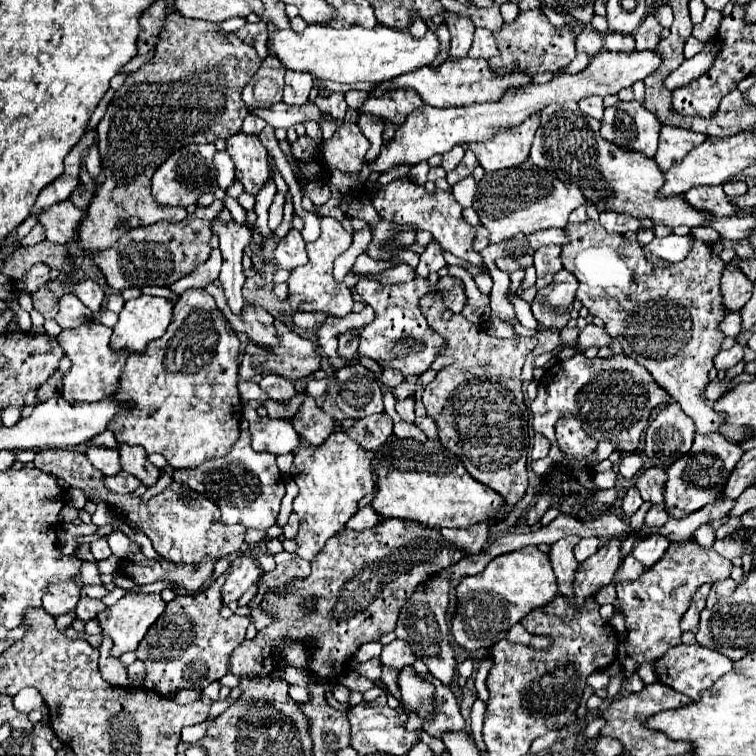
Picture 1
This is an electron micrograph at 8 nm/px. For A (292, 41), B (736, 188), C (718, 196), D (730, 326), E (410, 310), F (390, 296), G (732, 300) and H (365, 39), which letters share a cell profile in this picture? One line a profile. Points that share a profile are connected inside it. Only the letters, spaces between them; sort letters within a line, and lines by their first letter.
A H
B
C
D
E F
G

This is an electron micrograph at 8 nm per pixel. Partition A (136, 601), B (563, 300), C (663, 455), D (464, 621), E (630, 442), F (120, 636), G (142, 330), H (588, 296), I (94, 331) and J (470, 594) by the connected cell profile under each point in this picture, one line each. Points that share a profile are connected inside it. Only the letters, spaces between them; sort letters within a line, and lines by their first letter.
A F
B
C
D J
E
G
H
I

